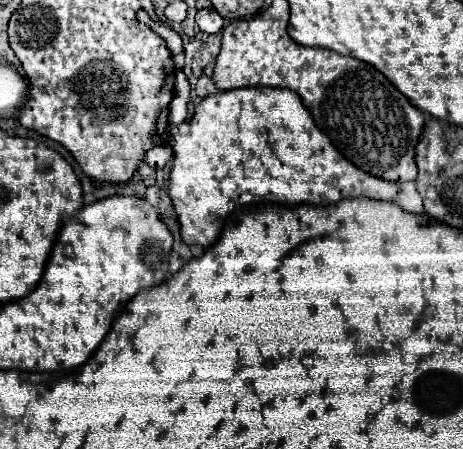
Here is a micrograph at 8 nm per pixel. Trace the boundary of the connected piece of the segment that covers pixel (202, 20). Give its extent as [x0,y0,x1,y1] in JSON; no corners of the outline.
[196,8,224,34]

